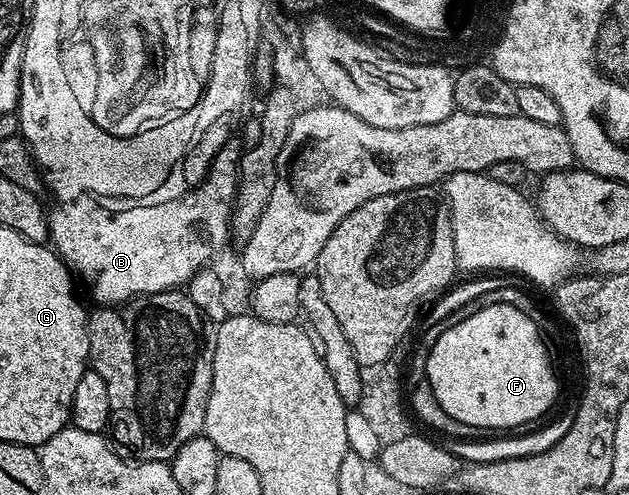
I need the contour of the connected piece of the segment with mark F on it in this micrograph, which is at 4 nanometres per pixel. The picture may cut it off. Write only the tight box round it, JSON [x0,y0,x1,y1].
[426,304,557,429]

